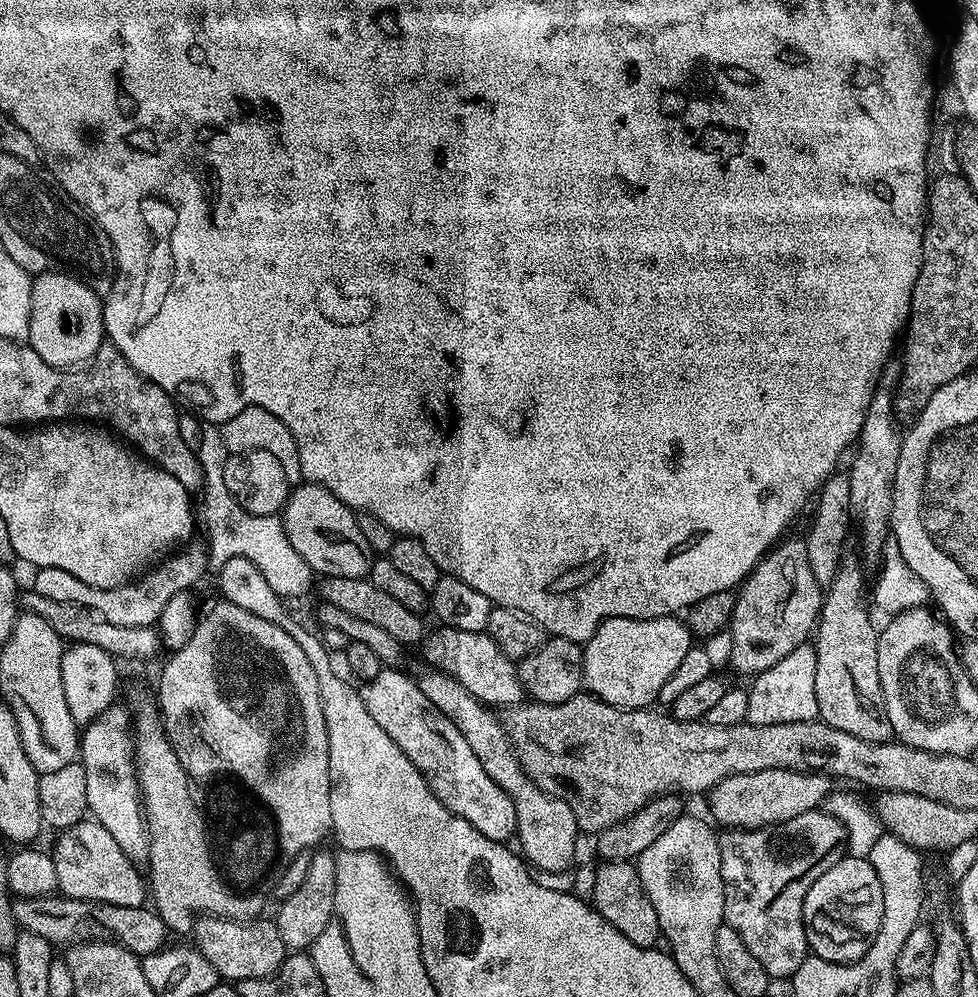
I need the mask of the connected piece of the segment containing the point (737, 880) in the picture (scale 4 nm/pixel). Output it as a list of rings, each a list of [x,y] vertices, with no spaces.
[[[817,810],[815,812],[807,812],[806,814],[798,814],[798,818],[790,818],[781,824],[772,825],[771,828],[724,830],[719,833],[718,839],[720,841],[722,882],[724,883],[724,923],[730,925],[734,930],[738,930],[742,942],[746,942],[746,946],[750,949],[750,954],[754,954],[754,958],[758,958],[758,962],[762,962],[762,970],[766,970],[769,978],[773,981],[787,981],[796,973],[798,966],[802,966],[804,959],[810,955],[806,930],[804,929],[804,903],[806,902],[806,894],[810,890],[810,886],[814,886],[814,882],[818,882],[818,878],[822,878],[822,874],[826,874],[826,870],[830,870],[830,866],[834,866],[838,861],[844,859],[846,855],[844,824],[835,820],[829,812]]]

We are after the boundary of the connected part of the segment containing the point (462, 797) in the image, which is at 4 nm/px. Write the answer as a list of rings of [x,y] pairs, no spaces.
[[[381,670],[359,689],[370,718],[374,718],[374,722],[390,734],[398,750],[414,762],[444,808],[449,808],[458,818],[466,818],[466,822],[470,822],[478,834],[486,834],[486,838],[511,841],[516,834],[516,815],[510,794],[506,794],[506,790],[482,770],[482,762],[478,762],[466,738],[458,734],[458,726],[454,726],[454,722],[450,722],[450,718],[426,698],[426,694],[422,694],[419,683],[406,673],[396,671],[400,670]]]

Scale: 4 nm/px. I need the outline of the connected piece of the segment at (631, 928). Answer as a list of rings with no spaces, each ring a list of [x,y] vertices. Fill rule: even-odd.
[[[609,860],[599,865],[596,872],[596,881],[592,884],[591,903],[598,914],[618,930],[634,946],[639,948],[655,948],[661,939],[658,926],[658,914],[654,914],[654,906],[646,894],[640,881],[640,874],[635,863],[626,860]]]

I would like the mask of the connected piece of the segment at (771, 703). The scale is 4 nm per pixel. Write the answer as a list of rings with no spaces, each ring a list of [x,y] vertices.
[[[811,643],[790,650],[782,662],[774,662],[770,670],[761,672],[748,688],[748,718],[750,724],[777,724],[778,722],[806,722],[819,717],[818,698],[814,694],[816,649]]]

